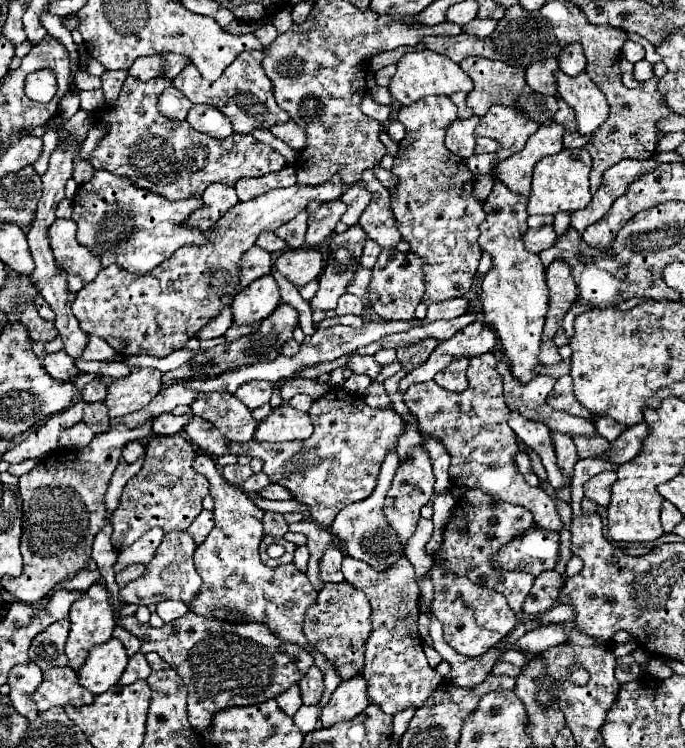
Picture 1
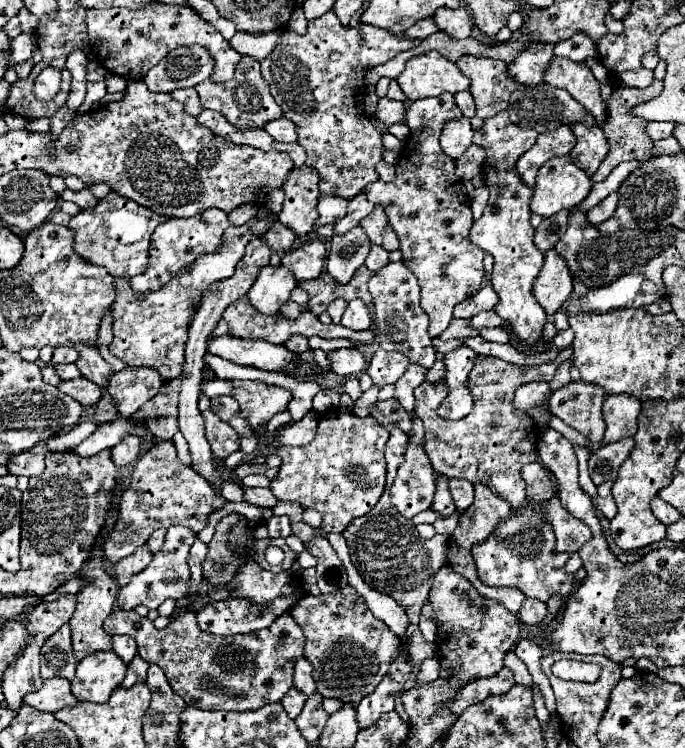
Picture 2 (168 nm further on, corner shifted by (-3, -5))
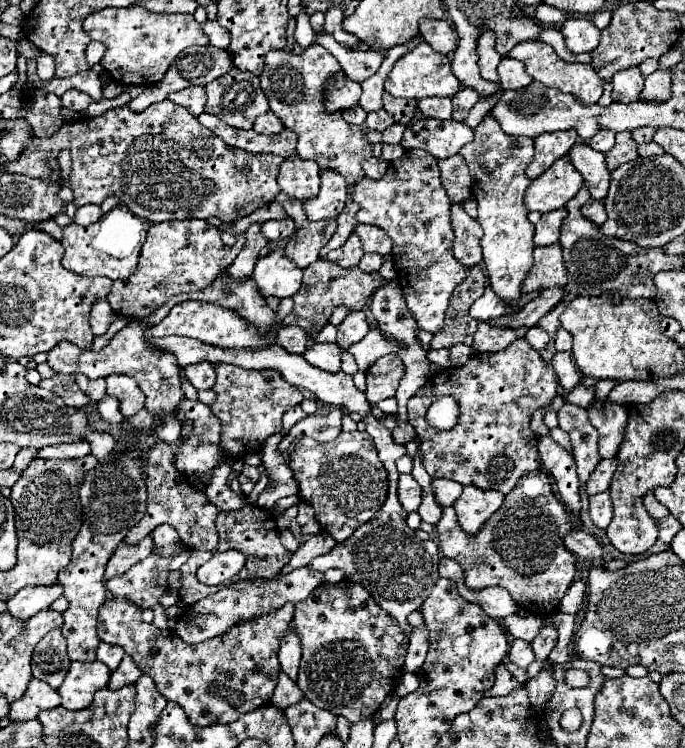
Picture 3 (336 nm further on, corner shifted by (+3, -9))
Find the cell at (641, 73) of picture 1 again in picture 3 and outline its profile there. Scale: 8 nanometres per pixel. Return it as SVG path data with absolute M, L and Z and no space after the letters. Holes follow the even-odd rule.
M634 65L630 69L618 71L612 79L612 101L618 103L634 103L642 101L642 89L644 89L644 75L640 73L640 67Z

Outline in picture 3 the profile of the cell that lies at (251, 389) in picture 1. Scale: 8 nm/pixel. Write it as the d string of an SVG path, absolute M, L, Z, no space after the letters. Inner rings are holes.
M216 363L214 369L216 369L216 383L212 391L216 393L216 401L214 405L210 405L210 409L216 413L216 417L222 423L220 429L222 453L226 453L226 457L230 459L260 453L262 441L266 441L266 437L282 429L282 415L290 407L302 401L302 391L286 383L282 375L274 371L266 371L266 369L250 371L226 363Z

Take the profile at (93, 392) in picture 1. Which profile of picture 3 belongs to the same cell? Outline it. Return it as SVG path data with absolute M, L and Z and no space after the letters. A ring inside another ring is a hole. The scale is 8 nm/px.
M54 375L50 379L42 379L40 381L40 387L56 393L58 397L62 397L66 401L66 405L70 407L76 407L76 409L82 409L88 405L88 397L80 391L80 387L76 385L74 377L72 375Z

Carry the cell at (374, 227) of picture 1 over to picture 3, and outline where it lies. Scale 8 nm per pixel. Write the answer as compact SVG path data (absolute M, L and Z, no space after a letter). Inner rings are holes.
M358 225L356 233L364 245L364 251L374 251L380 255L388 255L392 251L392 241L382 229L376 229L374 225Z

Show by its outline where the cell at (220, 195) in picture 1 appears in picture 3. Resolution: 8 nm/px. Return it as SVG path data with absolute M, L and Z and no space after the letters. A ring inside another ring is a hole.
M204 219L164 221L150 225L136 271L130 273L130 277L126 279L114 281L106 297L110 307L124 317L148 317L170 297L208 287L220 273L220 269L228 267L243 248L246 241L245 233L236 237L235 246L224 245L218 229L206 223Z

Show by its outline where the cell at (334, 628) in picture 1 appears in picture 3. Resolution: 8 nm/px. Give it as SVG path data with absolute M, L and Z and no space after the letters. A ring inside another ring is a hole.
M342 579L340 583L324 583L324 585L318 585L318 589L314 589L314 593L310 593L310 597L306 597L306 601L300 601L296 605L296 611L294 611L294 623L296 623L296 633L302 641L302 661L300 661L300 671L298 671L298 687L304 691L304 697L308 701L312 701L316 707L320 709L326 709L330 713L336 713L336 715L342 715L346 717L350 723L354 721L362 721L362 717L366 715L374 715L380 705L384 703L384 699L388 695L394 693L394 689L398 687L400 683L400 677L404 673L404 657L406 657L406 645L408 645L408 639L406 639L406 633L402 633L402 629L398 627L398 621L394 621L372 597L370 593L366 593L366 589L358 583L352 583L348 579Z

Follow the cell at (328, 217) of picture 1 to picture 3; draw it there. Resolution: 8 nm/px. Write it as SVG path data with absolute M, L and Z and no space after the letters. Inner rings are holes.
M334 169L320 171L320 179L322 179L322 185L320 185L318 195L306 201L304 205L304 211L310 221L336 219L348 199L346 179L338 171Z

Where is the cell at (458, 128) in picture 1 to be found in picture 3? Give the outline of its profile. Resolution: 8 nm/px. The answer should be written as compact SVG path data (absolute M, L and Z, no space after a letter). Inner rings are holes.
M416 119L406 127L402 137L404 149L424 149L436 159L448 159L474 139L474 131L464 123L440 121L440 119Z

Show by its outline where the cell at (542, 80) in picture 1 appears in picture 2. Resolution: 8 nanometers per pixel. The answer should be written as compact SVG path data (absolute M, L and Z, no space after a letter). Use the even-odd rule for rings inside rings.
M532 45L520 53L510 65L508 73L524 85L538 85L544 81L544 73L554 57L554 45Z

